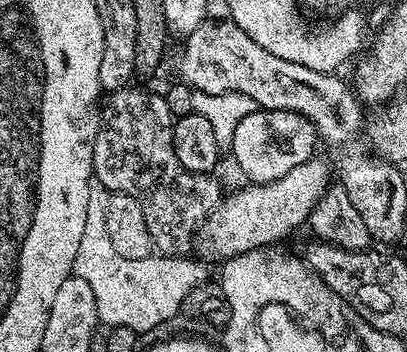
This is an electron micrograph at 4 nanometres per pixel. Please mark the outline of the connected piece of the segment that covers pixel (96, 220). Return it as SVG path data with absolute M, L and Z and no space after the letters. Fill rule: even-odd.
M92 180L89 187L89 211L85 211L85 231L81 234L81 244L77 247L74 276L85 279L93 291L93 299L97 299L97 315L104 326L116 325L119 321L131 321L131 305L137 305L137 293L151 293L157 301L151 305L176 305L177 299L185 299L193 287L204 285L209 279L208 266L202 260L184 255L168 257L152 255L145 259L125 259L125 255L117 255L113 243L109 240L109 231L105 231L105 211L109 209L111 193L99 181ZM173 281L175 289L169 291L169 283Z

